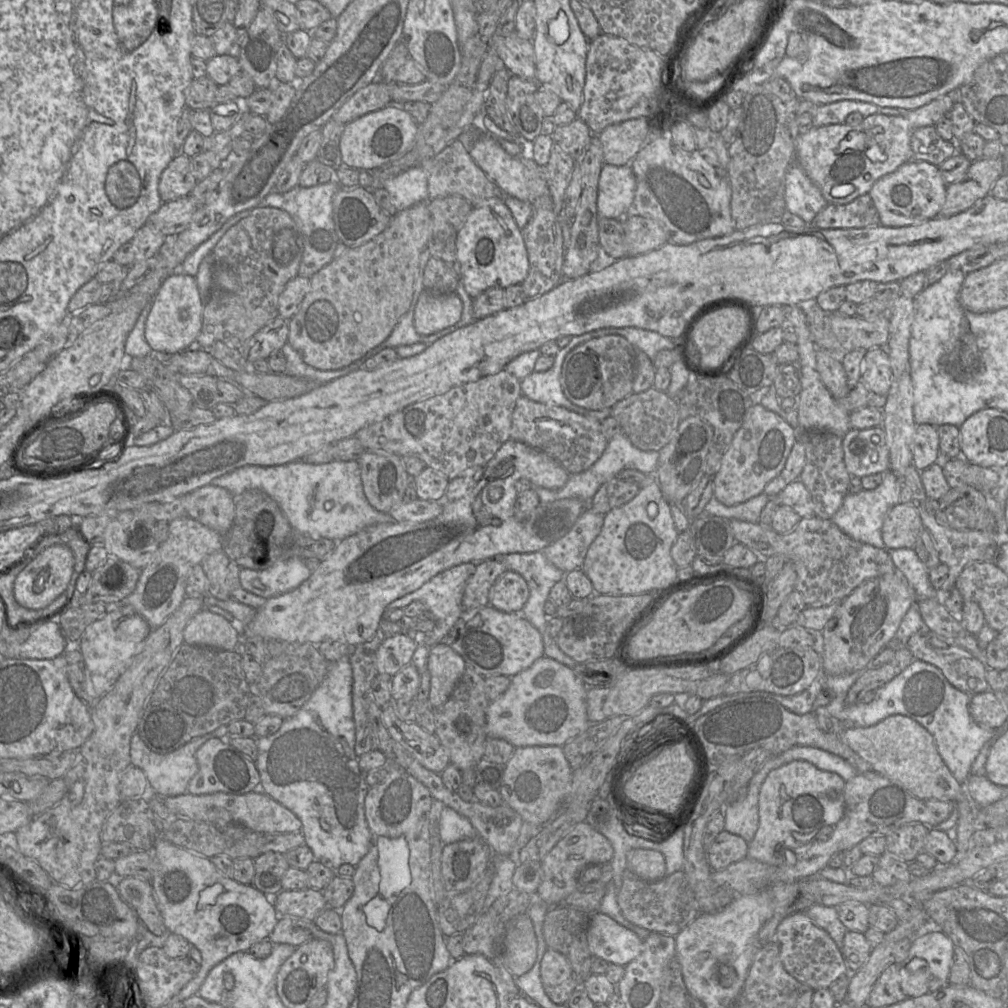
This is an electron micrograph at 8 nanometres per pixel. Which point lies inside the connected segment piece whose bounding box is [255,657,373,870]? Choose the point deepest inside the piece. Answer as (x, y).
(309, 765)

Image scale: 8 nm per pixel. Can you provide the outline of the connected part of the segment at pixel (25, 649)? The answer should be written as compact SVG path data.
M57 622L40 625L20 646L19 658L46 660L63 655L67 641Z

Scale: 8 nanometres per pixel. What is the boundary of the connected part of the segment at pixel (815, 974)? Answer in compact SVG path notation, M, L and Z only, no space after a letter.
M803 911L795 912L781 920L773 941L779 944L784 969L796 980L814 990L828 988L841 975L850 973L835 941Z

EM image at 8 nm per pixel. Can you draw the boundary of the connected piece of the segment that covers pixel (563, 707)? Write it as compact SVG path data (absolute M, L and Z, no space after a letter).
M542 656L527 669L512 676L508 689L499 698L490 702L486 712L487 736L504 739L514 747L563 746L584 732L591 724L587 717L587 690L572 668Z

